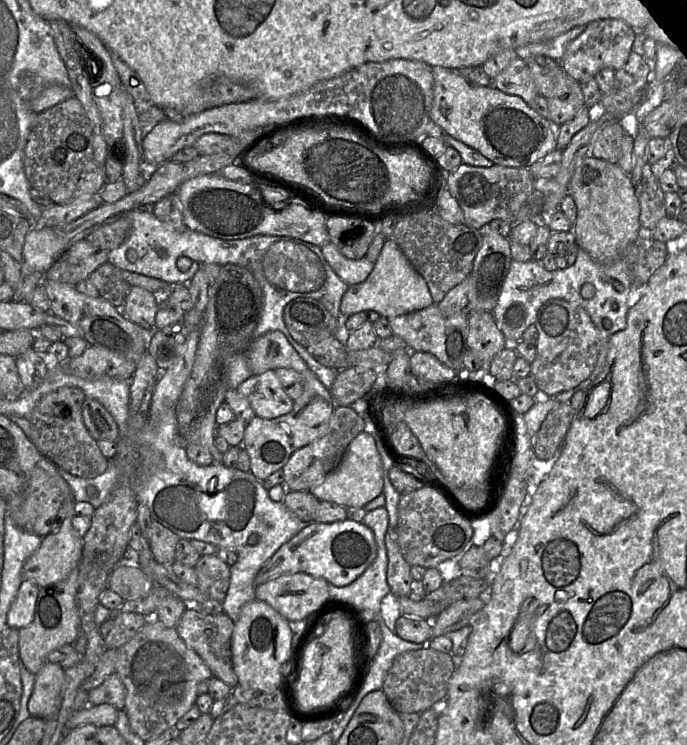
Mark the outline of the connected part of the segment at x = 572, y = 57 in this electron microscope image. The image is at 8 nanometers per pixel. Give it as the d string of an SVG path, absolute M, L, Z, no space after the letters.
M619 19L593 21L586 25L585 30L569 43L563 58L559 61L560 65L568 75L578 82L595 77L604 68L617 71L627 62L637 31Z

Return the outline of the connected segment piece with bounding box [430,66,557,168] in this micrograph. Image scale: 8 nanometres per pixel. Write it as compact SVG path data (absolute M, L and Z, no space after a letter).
M441 66L431 68L434 85L430 117L450 136L479 151L495 165L512 168L529 168L548 153L556 150L557 128L549 119L532 109L521 97L506 94L493 85L478 86L470 83L458 73L458 69Z

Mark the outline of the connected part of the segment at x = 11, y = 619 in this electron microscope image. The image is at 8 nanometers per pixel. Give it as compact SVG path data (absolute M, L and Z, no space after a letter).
M22 581L7 615L8 626L19 630L33 621L39 589L40 587L33 581Z

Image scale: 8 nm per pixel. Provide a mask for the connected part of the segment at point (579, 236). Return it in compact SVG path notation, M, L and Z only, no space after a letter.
M584 157L575 169L569 185L577 208L577 220L573 233L578 248L586 251L590 257L601 264L611 264L639 236L640 204L629 174L618 163Z

